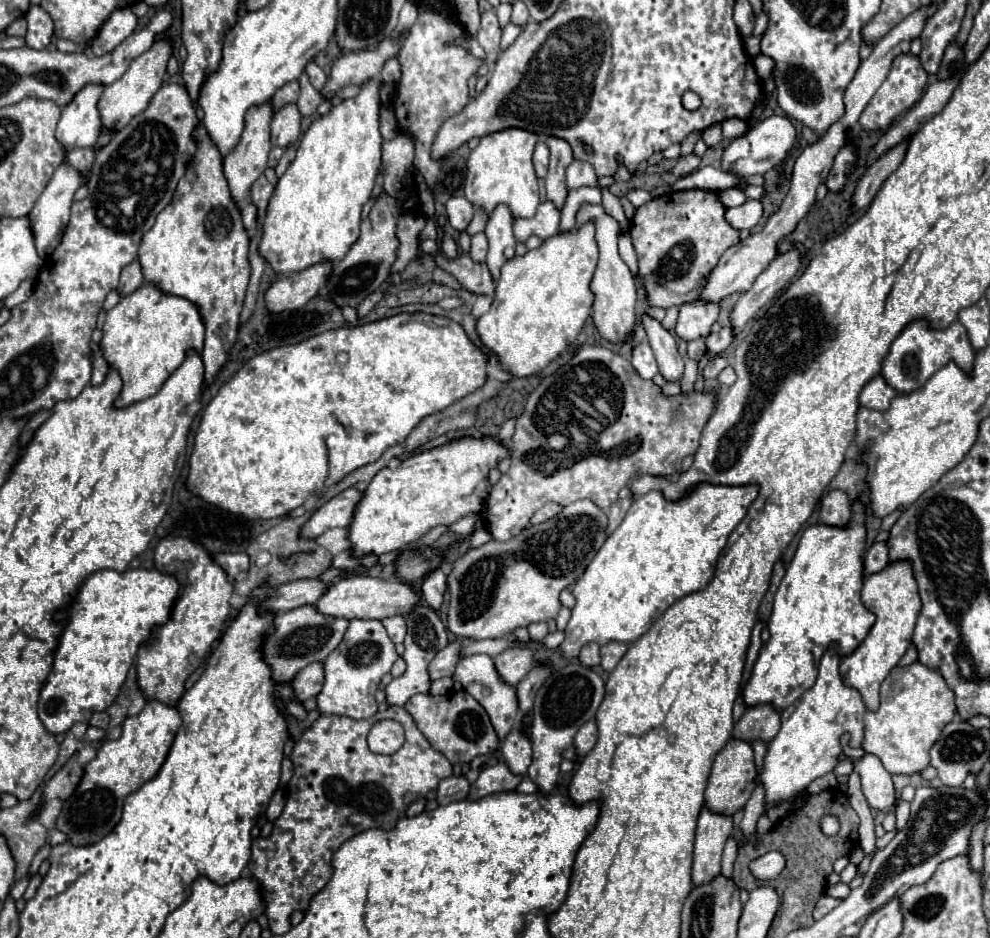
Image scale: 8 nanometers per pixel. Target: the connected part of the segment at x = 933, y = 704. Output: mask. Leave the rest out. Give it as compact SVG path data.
M915 661L907 667L895 667L895 669L891 669L891 673L887 675L887 679L881 685L879 709L865 713L863 749L867 753L875 753L883 761L883 767L889 773L913 775L929 765L929 749L939 739L943 727L953 719L953 715L955 715L955 693L947 687L939 669L931 669L919 661Z

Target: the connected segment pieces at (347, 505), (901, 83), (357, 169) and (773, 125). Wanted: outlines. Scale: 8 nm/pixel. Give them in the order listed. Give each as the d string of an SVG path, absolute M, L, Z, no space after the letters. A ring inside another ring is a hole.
M349 487L337 497L329 499L323 507L319 507L313 517L303 525L301 535L303 537L319 537L331 527L349 527L351 517L355 515L355 505L361 501L363 491Z
M911 55L895 57L891 73L887 75L887 79L877 89L877 93L873 95L873 99L869 101L869 105L859 117L861 127L863 129L887 129L897 115L903 115L907 109L911 109L921 99L921 95L925 93L925 87L927 87L927 73L919 65L919 59Z
M365 81L359 95L343 99L305 131L297 157L275 185L263 225L261 255L277 273L295 273L323 259L339 261L359 239L361 207L381 171L381 83Z
M771 115L759 123L755 123L751 129L747 129L741 137L733 139L731 145L725 149L723 153L723 159L721 159L721 169L727 171L727 173L735 173L737 177L745 179L745 177L751 177L751 175L757 175L757 173L767 173L769 169L777 167L785 157L787 153L793 149L795 145L795 137L797 137L797 131L793 127L793 123L787 119L787 117L781 117L781 115Z

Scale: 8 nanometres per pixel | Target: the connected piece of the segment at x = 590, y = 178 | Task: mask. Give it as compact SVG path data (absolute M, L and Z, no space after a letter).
M575 159L567 167L567 187L577 189L583 185L597 185L597 175L595 175L595 169L591 163Z

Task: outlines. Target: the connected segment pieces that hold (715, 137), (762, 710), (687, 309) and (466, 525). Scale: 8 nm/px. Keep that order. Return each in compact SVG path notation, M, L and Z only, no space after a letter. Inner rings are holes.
M713 125L711 129L705 129L703 131L703 141L709 145L709 147L713 147L713 145L717 145L723 137L721 137L721 125Z
M771 703L747 707L745 715L737 721L733 728L733 737L743 741L763 739L769 743L775 733L781 729L781 711L775 709Z
M699 299L699 301L683 303L679 309L681 311L679 311L679 319L677 319L675 331L677 331L677 335L681 339L691 341L691 339L709 335L711 325L717 321L721 303Z
M477 515L463 517L463 519L459 519L457 523L453 523L453 525L449 527L449 531L459 533L459 535L467 535L467 533L471 533L471 531L473 531L473 523L475 523L475 519L477 519Z

